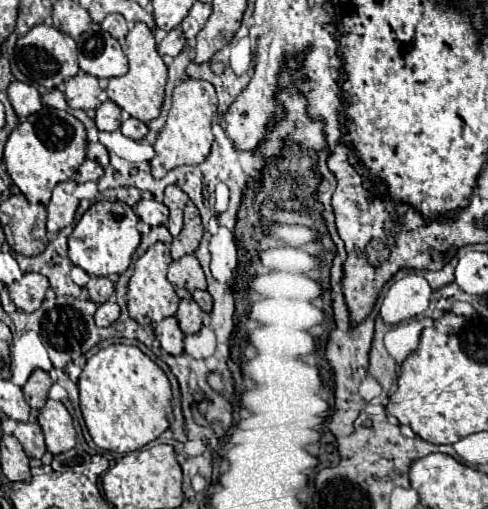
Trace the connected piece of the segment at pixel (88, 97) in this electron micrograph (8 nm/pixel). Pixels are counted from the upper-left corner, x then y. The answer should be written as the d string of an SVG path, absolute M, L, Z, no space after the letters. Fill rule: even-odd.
M79 71L75 77L71 77L67 81L65 99L71 109L85 109L87 111L87 109L99 107L99 99L97 99L99 93L101 93L101 87L97 83L97 77Z

